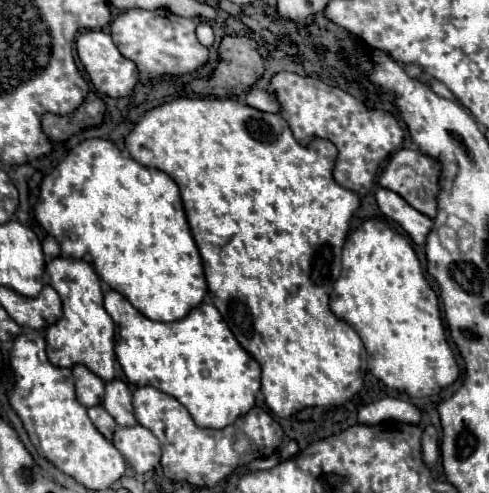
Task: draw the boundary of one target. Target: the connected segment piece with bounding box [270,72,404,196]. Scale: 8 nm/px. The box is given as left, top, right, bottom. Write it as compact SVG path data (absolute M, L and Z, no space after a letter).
M292 72L276 74L270 82L270 90L276 92L282 116L300 144L308 144L312 138L326 138L338 148L334 180L362 196L370 194L380 164L402 148L404 130L400 128L396 116L386 110L368 110L348 92L328 86L318 78L298 76Z

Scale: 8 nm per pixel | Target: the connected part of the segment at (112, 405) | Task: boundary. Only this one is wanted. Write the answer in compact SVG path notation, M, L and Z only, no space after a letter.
M112 380L106 384L106 394L102 406L110 412L110 416L118 422L118 426L136 426L134 410L132 410L132 392L122 380Z

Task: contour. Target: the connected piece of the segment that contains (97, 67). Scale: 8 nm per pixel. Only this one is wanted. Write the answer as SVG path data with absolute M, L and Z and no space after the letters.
M88 30L88 32L80 34L78 40L76 40L76 52L78 52L80 62L84 64L86 74L90 76L90 82L94 84L94 88L100 94L106 94L110 98L126 98L134 90L134 86L138 84L138 68L136 68L136 64L132 60L126 60L118 52L118 48L114 46L108 32L104 32L104 30Z

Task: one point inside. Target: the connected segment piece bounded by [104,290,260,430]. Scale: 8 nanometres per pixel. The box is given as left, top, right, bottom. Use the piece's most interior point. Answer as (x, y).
(197, 360)

